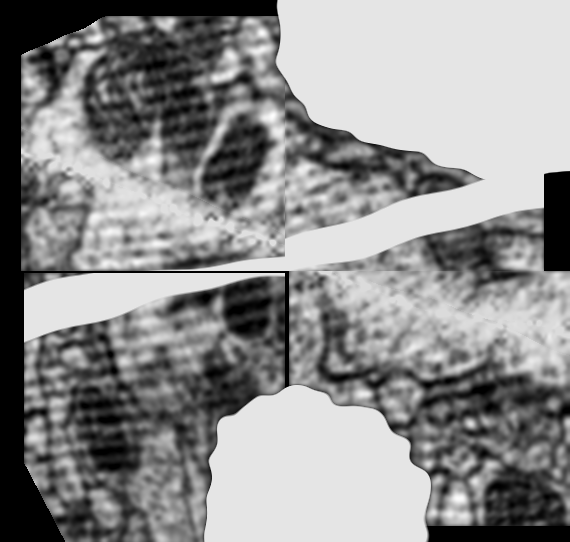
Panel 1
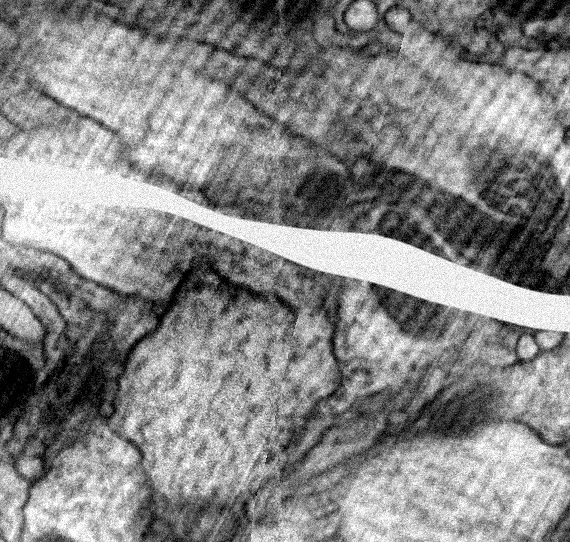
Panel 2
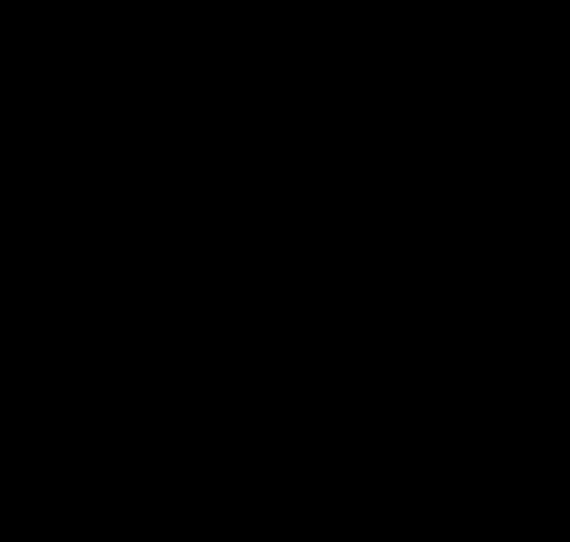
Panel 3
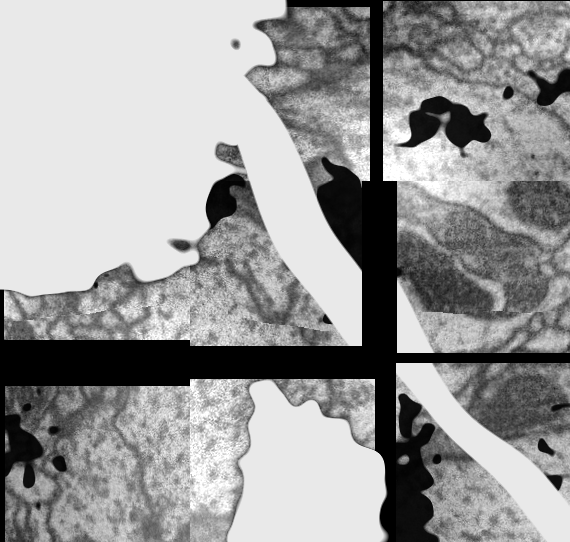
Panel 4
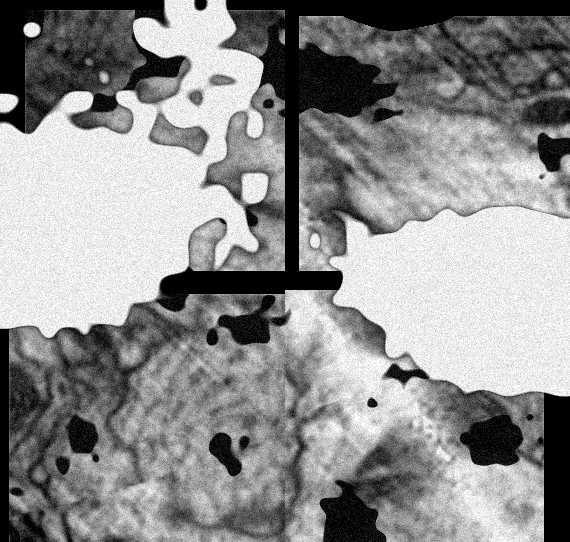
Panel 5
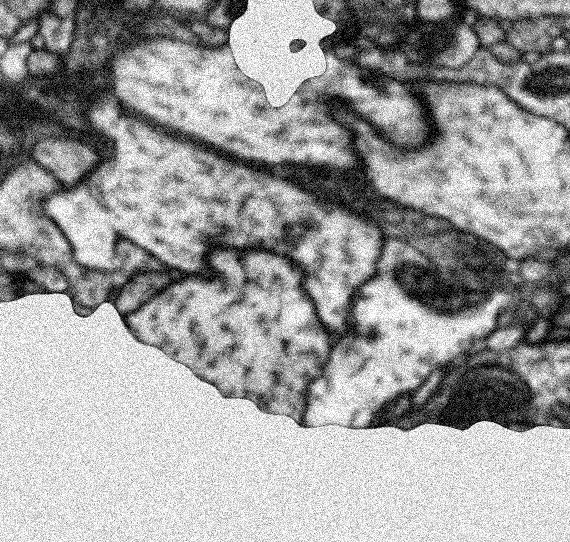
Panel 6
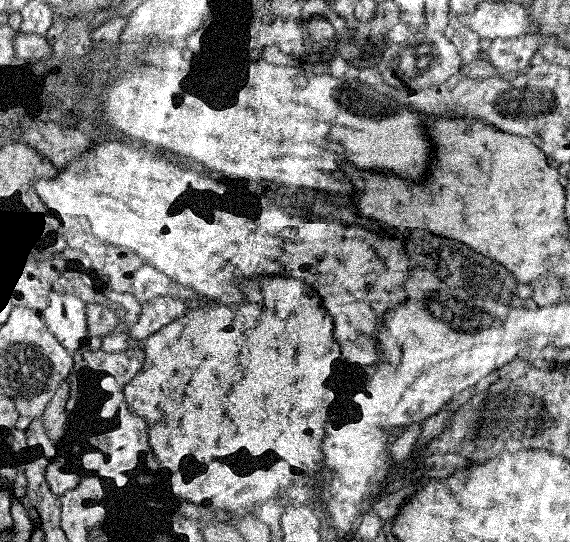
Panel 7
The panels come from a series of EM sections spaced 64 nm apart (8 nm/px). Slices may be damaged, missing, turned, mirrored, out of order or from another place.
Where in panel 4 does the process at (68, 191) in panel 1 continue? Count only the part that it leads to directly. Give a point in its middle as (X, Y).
(460, 50)

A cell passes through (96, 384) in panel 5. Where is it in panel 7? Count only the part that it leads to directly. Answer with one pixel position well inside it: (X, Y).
(115, 343)

